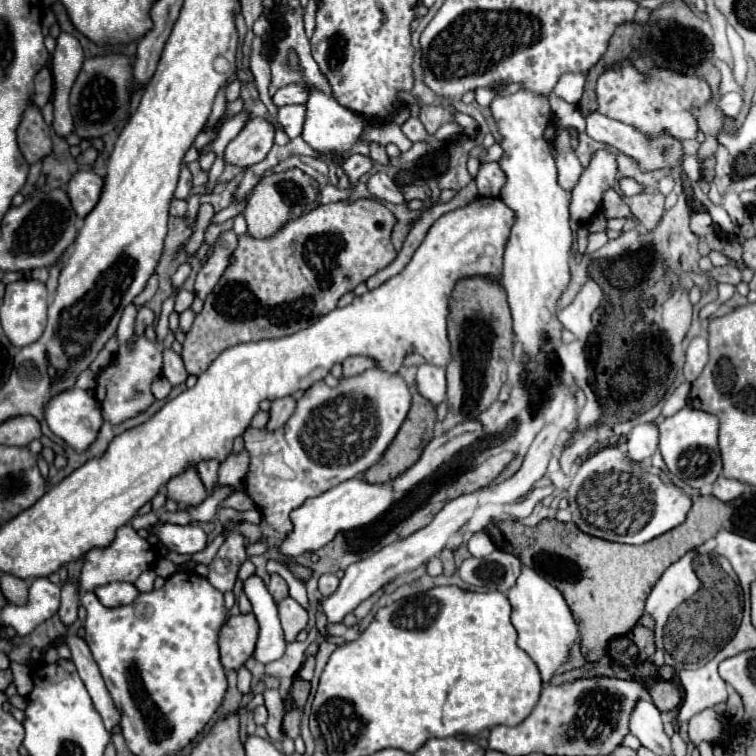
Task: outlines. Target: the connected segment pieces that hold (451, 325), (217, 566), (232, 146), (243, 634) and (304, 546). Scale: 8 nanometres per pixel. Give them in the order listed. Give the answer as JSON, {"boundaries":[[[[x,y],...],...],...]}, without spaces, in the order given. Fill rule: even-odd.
{"boundaries":[[[[470,277],[460,279],[452,291],[450,299],[450,315],[448,315],[448,339],[452,345],[452,363],[446,367],[448,377],[448,415],[442,421],[442,431],[450,431],[458,423],[464,423],[468,419],[476,419],[488,405],[492,405],[498,399],[500,387],[506,381],[506,367],[512,359],[512,317],[510,309],[504,297],[504,291],[498,283],[482,277]]],[[[228,529],[228,539],[224,541],[224,545],[218,549],[216,557],[208,565],[208,569],[210,569],[208,583],[214,589],[218,589],[222,593],[234,589],[238,569],[248,559],[244,547],[246,547],[244,537],[236,529]]],[[[264,117],[250,119],[244,129],[232,139],[224,151],[226,165],[236,165],[242,169],[260,163],[274,145],[274,125]]],[[[254,613],[228,617],[220,631],[220,659],[224,669],[240,669],[254,653],[258,621]]],[[[364,477],[348,479],[334,489],[308,499],[302,507],[292,511],[294,531],[280,545],[280,553],[284,557],[298,557],[304,551],[316,551],[328,545],[338,533],[360,529],[372,521],[376,521],[394,499],[394,487],[390,483],[368,483]]]]}

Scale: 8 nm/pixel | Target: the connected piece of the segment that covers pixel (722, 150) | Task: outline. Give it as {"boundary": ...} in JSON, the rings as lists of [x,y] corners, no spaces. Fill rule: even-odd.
{"boundary":[[[720,145],[716,151],[716,165],[715,174],[730,175],[732,173],[734,158],[730,155],[729,151],[723,145]]]}

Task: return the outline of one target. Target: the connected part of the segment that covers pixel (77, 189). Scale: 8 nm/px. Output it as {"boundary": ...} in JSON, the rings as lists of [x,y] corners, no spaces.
{"boundary":[[[78,171],[68,183],[66,193],[74,205],[78,217],[86,217],[98,203],[102,191],[102,177],[92,171]]]}

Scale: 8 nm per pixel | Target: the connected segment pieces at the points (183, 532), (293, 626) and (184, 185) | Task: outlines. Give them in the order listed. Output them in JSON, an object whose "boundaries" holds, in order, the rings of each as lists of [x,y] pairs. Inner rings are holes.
{"boundaries":[[[[156,523],[150,531],[166,545],[170,551],[194,555],[206,547],[206,533],[198,525],[174,525],[174,523]]],[[[286,597],[278,605],[278,613],[280,613],[286,643],[294,643],[298,633],[304,631],[308,625],[308,611],[300,603],[296,603],[292,597]]],[[[184,163],[182,165],[182,171],[180,171],[180,181],[178,181],[178,187],[176,187],[174,197],[176,199],[186,199],[190,195],[190,191],[192,191],[192,173],[190,173],[188,165]]]]}

